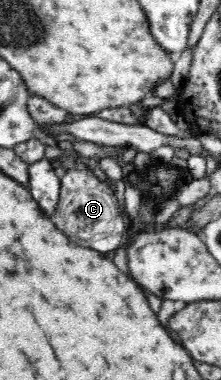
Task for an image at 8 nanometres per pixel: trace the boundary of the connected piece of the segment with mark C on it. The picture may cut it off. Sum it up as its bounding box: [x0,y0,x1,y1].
[52,161,127,254]

